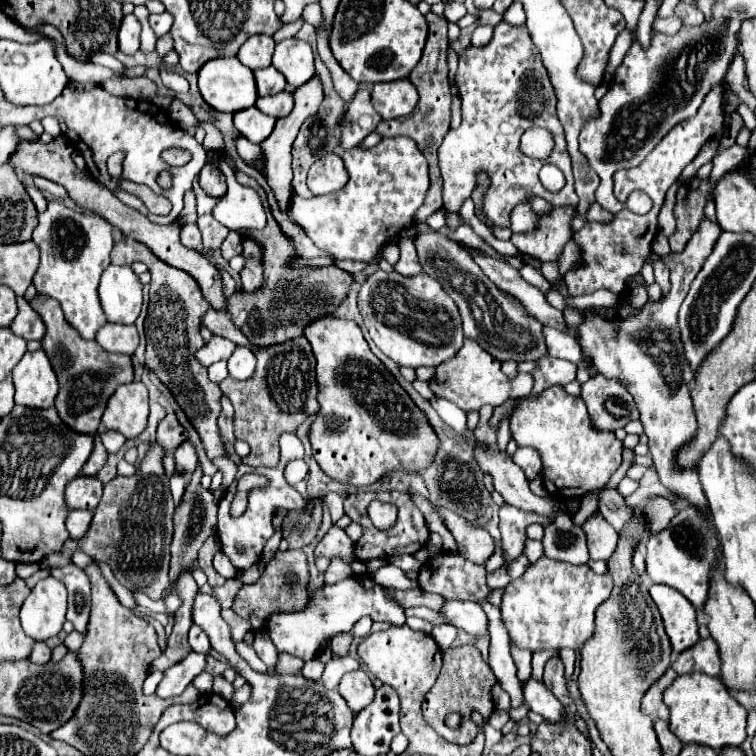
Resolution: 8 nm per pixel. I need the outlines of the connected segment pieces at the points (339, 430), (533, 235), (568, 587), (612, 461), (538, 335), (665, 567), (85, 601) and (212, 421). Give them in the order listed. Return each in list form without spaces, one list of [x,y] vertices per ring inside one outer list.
[[[334,314],[320,316],[304,328],[304,338],[310,342],[318,362],[316,376],[320,386],[320,410],[312,424],[310,440],[314,448],[314,458],[320,468],[328,476],[340,482],[350,482],[354,486],[368,486],[394,470],[420,474],[424,468],[428,468],[428,464],[432,464],[432,456],[436,454],[436,434],[432,432],[432,428],[428,428],[428,422],[424,420],[420,408],[416,408],[410,396],[394,380],[394,376],[370,352],[370,346],[362,336],[360,326],[352,320],[338,318]]]
[[[554,208],[548,216],[540,218],[540,228],[526,234],[514,234],[514,246],[536,260],[558,262],[564,244],[570,236],[570,220],[574,218],[574,208]]]
[[[542,556],[536,564],[528,566],[524,576],[518,580],[512,580],[512,584],[506,586],[504,598],[502,598],[502,620],[510,632],[510,640],[520,648],[530,648],[532,652],[542,648],[582,648],[584,640],[588,640],[594,632],[594,612],[596,608],[610,596],[612,592],[612,576],[596,574],[586,564],[574,566],[564,564],[558,560],[548,560]]]
[[[548,388],[540,400],[524,398],[510,418],[512,438],[518,446],[532,446],[542,458],[544,488],[552,498],[572,500],[602,488],[622,464],[622,442],[610,432],[596,432],[588,424],[588,412],[580,396],[570,396],[562,388]]]
[[[424,232],[414,238],[414,246],[424,272],[440,280],[440,284],[444,284],[444,290],[460,308],[466,338],[476,340],[500,362],[538,360],[540,356],[544,356],[544,352],[548,352],[542,338],[542,324],[536,318],[526,316],[524,308],[516,300],[508,298],[502,290],[498,290],[484,276],[484,272],[480,272],[478,264],[468,256],[468,252],[464,252],[454,240],[438,232]]]
[[[696,506],[682,508],[662,532],[654,532],[646,544],[646,574],[656,584],[666,584],[676,588],[682,596],[690,600],[696,610],[702,610],[710,598],[710,572],[718,564],[718,536],[704,512]]]
[[[68,562],[66,566],[42,566],[50,576],[64,582],[68,590],[68,620],[74,624],[74,630],[86,636],[88,614],[90,614],[90,580],[82,568]]]
[[[122,238],[114,246],[112,262],[120,266],[130,266],[132,262],[144,262],[150,268],[152,288],[150,288],[150,304],[146,316],[146,368],[156,372],[156,376],[172,390],[176,402],[198,430],[206,446],[208,458],[222,456],[224,450],[216,424],[222,390],[218,384],[208,380],[206,366],[202,366],[196,360],[196,352],[204,346],[204,340],[200,336],[200,316],[210,308],[208,300],[200,292],[198,282],[188,272],[158,260],[148,246],[132,238]]]

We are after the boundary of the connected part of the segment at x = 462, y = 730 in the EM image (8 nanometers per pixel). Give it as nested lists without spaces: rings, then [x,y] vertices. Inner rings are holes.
[[[458,646],[458,648],[448,648],[442,652],[444,656],[444,666],[442,672],[436,680],[436,684],[432,686],[432,690],[426,694],[424,704],[422,704],[422,712],[424,712],[424,720],[448,742],[452,744],[470,744],[476,734],[478,734],[478,726],[472,722],[470,712],[478,710],[484,720],[488,720],[490,712],[494,710],[494,702],[490,696],[490,688],[496,682],[496,676],[492,674],[490,666],[480,658],[480,652],[474,646]],[[450,712],[458,712],[462,722],[458,728],[448,728],[444,724],[446,716]]]

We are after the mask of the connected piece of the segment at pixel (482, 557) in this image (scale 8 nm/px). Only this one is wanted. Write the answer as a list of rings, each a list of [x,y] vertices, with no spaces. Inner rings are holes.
[[[436,508],[444,526],[452,532],[456,544],[458,544],[458,552],[474,562],[474,564],[484,564],[492,554],[494,554],[494,542],[492,536],[488,532],[484,532],[482,528],[476,528],[474,524],[470,524],[468,520],[464,520],[462,516],[450,512],[448,508]]]

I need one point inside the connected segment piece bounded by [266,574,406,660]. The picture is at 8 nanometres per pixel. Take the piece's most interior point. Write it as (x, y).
(301, 633)

